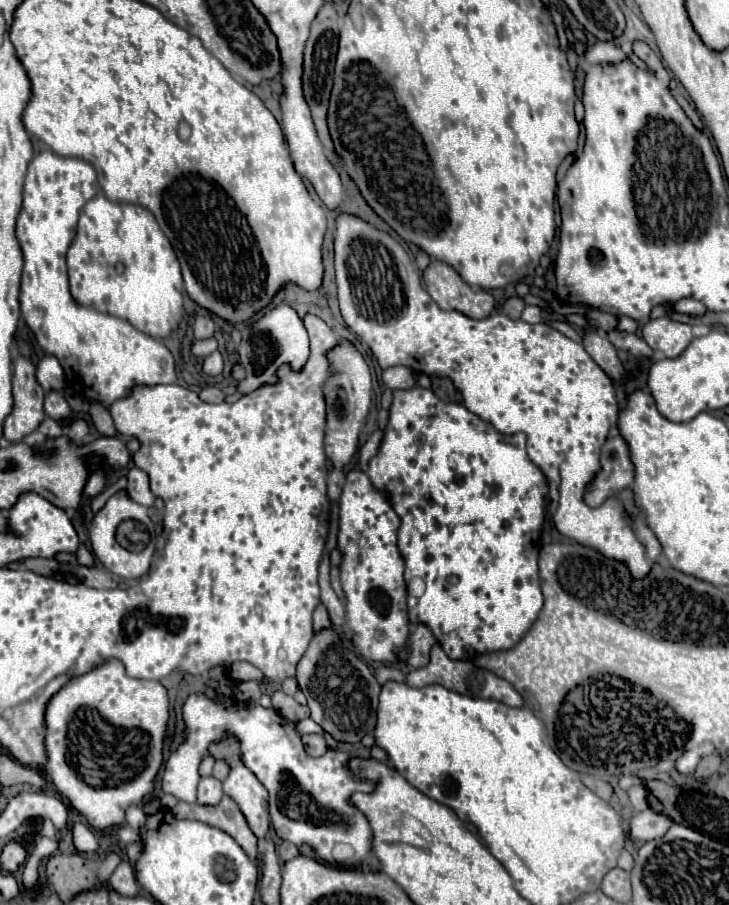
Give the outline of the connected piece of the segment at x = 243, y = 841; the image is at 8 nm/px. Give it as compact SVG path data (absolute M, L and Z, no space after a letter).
M225 795L217 807L203 807L197 803L179 801L171 809L171 813L177 819L195 819L195 821L201 821L201 823L207 823L211 827L225 831L241 845L241 849L247 853L251 861L257 859L257 837L251 831L245 815L241 813L241 809L237 807L237 803L231 797Z

